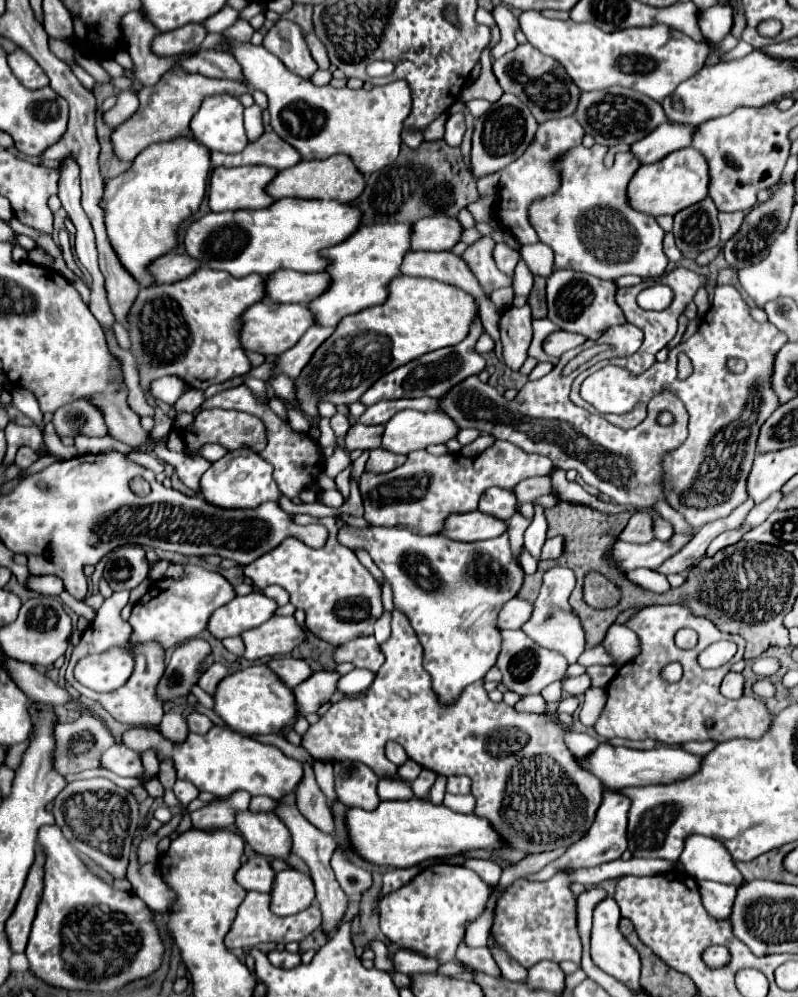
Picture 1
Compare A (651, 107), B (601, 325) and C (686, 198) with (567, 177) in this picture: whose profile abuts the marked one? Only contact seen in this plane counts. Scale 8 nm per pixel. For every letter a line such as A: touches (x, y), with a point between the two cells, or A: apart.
A: touches (602, 144)
B: touches (585, 273)
C: touches (627, 200)

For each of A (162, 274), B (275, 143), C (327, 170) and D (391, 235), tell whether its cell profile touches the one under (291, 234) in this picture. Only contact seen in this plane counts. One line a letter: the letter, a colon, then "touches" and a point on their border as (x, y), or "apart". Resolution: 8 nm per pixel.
A: touches (193, 258)
B: apart
C: touches (312, 198)
D: touches (331, 246)

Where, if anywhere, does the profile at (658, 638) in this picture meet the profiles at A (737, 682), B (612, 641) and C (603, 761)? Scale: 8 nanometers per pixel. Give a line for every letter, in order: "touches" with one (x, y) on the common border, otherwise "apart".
A: touches (722, 693)
B: touches (637, 641)
C: touches (669, 744)

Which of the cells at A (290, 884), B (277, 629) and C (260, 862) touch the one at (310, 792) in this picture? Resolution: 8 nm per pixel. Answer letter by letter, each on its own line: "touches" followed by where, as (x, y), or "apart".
A: apart
B: apart
C: apart

